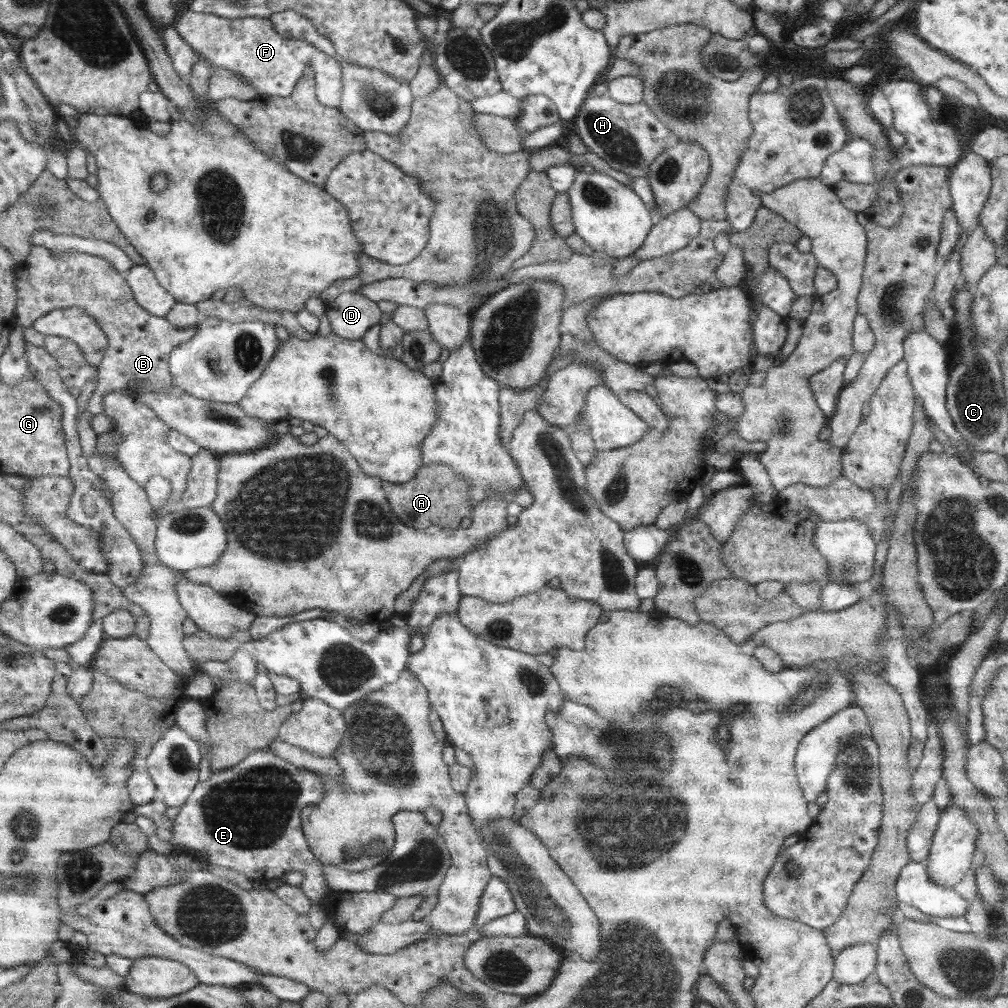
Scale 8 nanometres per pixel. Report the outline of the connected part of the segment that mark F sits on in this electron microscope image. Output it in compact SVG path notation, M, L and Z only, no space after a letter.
M185 9L173 23L178 34L194 49L196 55L213 68L237 72L251 82L261 97L287 97L292 94L306 66L314 70L317 101L339 108L342 92L342 67L332 56L313 44L278 34L269 17L224 18Z

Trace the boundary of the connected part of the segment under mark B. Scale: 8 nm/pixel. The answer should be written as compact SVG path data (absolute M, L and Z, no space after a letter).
M32 246L31 251L28 253L28 257L26 258L26 260L24 260L24 262L18 264L15 272L16 272L16 281L14 281L14 288L16 288L16 309L15 309L15 315L16 315L15 324L16 324L16 326L22 326L24 328L32 327L32 324L37 320L37 318L40 318L41 316L44 316L45 314L48 314L48 312L50 312L51 310L80 308L85 313L88 313L91 317L94 317L94 320L96 320L96 322L98 322L98 324L100 324L100 330L102 330L102 332L104 332L104 334L106 334L106 340L108 340L108 348L104 351L103 359L101 360L101 363L97 366L98 385L96 385L96 389L94 389L94 394L92 394L92 396L90 396L90 400L88 402L87 410L84 411L84 413L82 413L82 415L80 415L80 414L77 415L77 417L80 416L80 418L77 419L76 423L75 423L75 427L76 427L76 430L77 430L77 433L78 433L78 436L79 436L79 441L80 441L81 449L83 450L83 453L87 457L93 456L95 454L95 450L96 450L97 434L96 434L96 432L94 432L91 429L91 418L96 416L98 413L103 412L103 410L104 410L104 396L108 396L108 392L112 392L112 390L118 390L118 391L121 392L123 388L134 388L134 387L140 386L140 385L150 385L151 387L155 388L154 390L156 390L156 392L158 392L158 390L170 390L169 388L172 387L172 384L173 384L173 378L172 378L172 375L170 374L170 371L169 371L169 356L170 356L170 353L179 344L182 344L184 342L188 342L189 339L192 339L192 335L194 335L194 331L196 331L196 326L188 326L188 328L182 328L182 330L176 330L176 328L174 328L174 326L172 326L172 324L170 324L170 322L168 322L168 320L166 320L166 317L157 317L157 316L154 316L153 314L150 314L147 310L144 310L144 308L142 308L142 306L139 306L136 303L136 300L133 298L133 293L131 292L131 289L129 288L128 282L126 282L126 280L124 280L123 275L119 271L116 271L115 268L112 267L112 263L104 261L104 259L102 259L102 258L92 256L91 254L84 254L83 252L77 252L77 250L73 250L73 252L69 252L69 250L67 250L67 252L65 252L65 254L63 254L62 257L56 257L55 254L52 254L45 246Z

